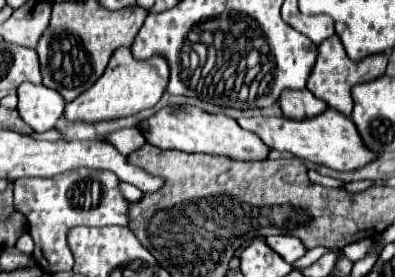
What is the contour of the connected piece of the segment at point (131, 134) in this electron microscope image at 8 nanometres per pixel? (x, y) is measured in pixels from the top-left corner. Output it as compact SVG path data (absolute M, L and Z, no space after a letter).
M126 128L126 130L112 132L112 134L108 134L108 140L110 140L122 154L130 154L130 152L138 150L138 148L146 142L142 130L138 130L138 128Z

